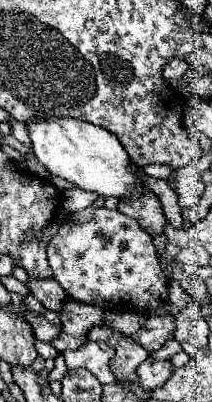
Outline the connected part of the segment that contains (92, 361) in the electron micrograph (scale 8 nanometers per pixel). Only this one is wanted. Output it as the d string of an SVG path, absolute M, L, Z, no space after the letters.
M86 341L80 349L66 351L62 355L66 359L68 369L84 367L102 385L116 381L114 373L110 373L110 359L114 357L114 349L110 349L110 345L106 345L106 341Z

